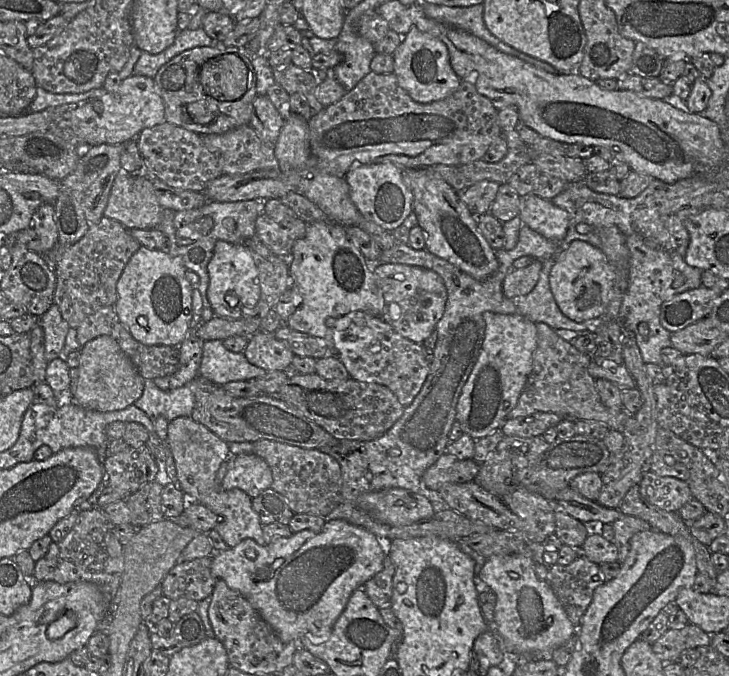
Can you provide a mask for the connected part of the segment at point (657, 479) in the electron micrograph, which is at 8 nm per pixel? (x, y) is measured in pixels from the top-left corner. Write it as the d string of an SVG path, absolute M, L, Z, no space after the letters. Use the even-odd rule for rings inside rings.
M651 471L638 484L641 496L650 504L668 512L677 512L693 499L686 482L659 476Z

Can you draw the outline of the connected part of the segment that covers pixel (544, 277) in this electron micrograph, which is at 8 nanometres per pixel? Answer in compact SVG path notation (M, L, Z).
M553 259L543 262L543 274L541 271L541 281L534 293L528 298L512 299L517 307L517 313L523 315L534 323L545 323L556 329L567 329L572 331L597 331L603 323L601 317L585 322L575 322L566 317L559 309L550 289L549 273L554 265Z

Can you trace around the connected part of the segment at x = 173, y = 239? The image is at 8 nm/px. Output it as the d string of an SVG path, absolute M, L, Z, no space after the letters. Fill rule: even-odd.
M207 199L203 206L191 210L164 209L162 221L158 225L168 239L167 252L179 258L185 267L199 276L197 289L199 290L203 308L202 322L211 320L214 316L213 309L208 300L207 289L209 275L207 265L212 258L214 246L217 241L225 241L230 244L245 245L255 238L255 222L258 216L264 215L264 201L239 201L239 202L215 202Z

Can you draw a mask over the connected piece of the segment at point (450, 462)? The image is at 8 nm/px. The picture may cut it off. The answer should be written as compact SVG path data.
M444 453L423 474L423 484L432 492L440 491L447 483L465 483L474 481L480 464L472 459L460 460Z

